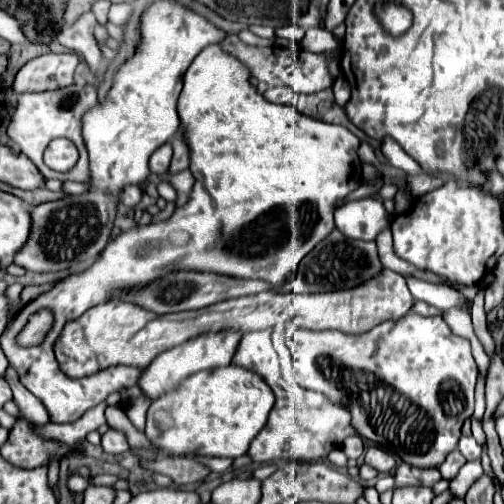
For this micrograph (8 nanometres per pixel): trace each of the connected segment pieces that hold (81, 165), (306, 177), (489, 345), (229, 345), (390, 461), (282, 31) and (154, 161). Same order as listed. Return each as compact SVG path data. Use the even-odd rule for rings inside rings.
M70 85L64 89L56 89L56 91L22 93L18 99L18 107L14 111L12 123L8 127L10 145L16 147L18 151L22 151L26 157L30 157L46 179L88 181L90 179L90 165L88 165L88 151L86 151L84 141L82 141L82 117L86 113L86 109L92 109L98 103L100 103L100 99L98 99L96 87L92 87L92 85ZM56 137L66 137L66 139L74 141L74 145L80 151L80 161L74 165L74 169L70 169L66 173L50 171L42 159L46 145Z
M208 45L202 49L196 59L190 63L184 75L184 89L178 99L178 115L184 125L184 135L188 139L192 159L190 171L196 177L194 189L190 193L190 201L174 211L174 215L166 221L158 221L152 225L136 225L116 239L112 239L104 253L84 271L72 273L66 279L54 283L54 287L34 301L24 305L20 313L14 317L6 333L2 335L2 349L16 369L20 383L36 395L50 413L54 423L74 423L88 409L96 407L110 393L136 385L140 377L138 367L130 365L112 365L110 369L102 369L92 377L70 379L66 377L56 361L54 343L58 341L64 325L68 321L78 319L90 307L110 301L122 291L142 289L168 273L176 271L198 271L198 273L220 273L242 279L262 279L272 285L280 285L288 279L290 271L294 271L300 261L334 229L334 207L338 201L346 199L352 191L360 187L362 181L362 163L358 157L360 141L346 127L324 123L312 117L306 117L290 105L274 105L268 103L256 89L248 83L250 71L236 57L224 53L218 45ZM40 307L50 307L54 311L54 327L48 333L46 341L34 349L22 349L16 345L16 335L28 321L28 317Z
M482 289L476 293L476 297L474 297L474 301L472 301L472 311L470 311L470 315L472 315L474 331L476 331L478 339L482 341L486 353L496 353L496 351L498 351L498 349L496 349L496 343L494 343L492 335L490 335L488 329L486 329L486 311L484 311L484 291L482 291Z
M222 331L222 333L208 333L202 337L194 337L194 341L186 341L174 349L168 349L166 353L158 355L142 373L138 387L142 389L142 395L146 395L150 401L162 397L162 393L170 393L174 391L186 377L198 373L198 371L210 371L210 369L218 369L218 367L226 367L230 365L236 347L240 343L240 333L238 331Z
M370 447L366 449L366 465L374 467L380 473L390 473L396 467L396 459L382 447Z
M288 25L288 27L276 29L276 35L278 35L278 37L284 37L284 39L294 41L294 43L300 43L302 37L304 37L304 33L306 33L306 29L302 29L302 27L298 27L298 25Z
M166 143L162 145L160 149L156 149L150 157L150 171L158 173L158 175L164 175L166 169L170 167L170 161L172 161L172 145Z

